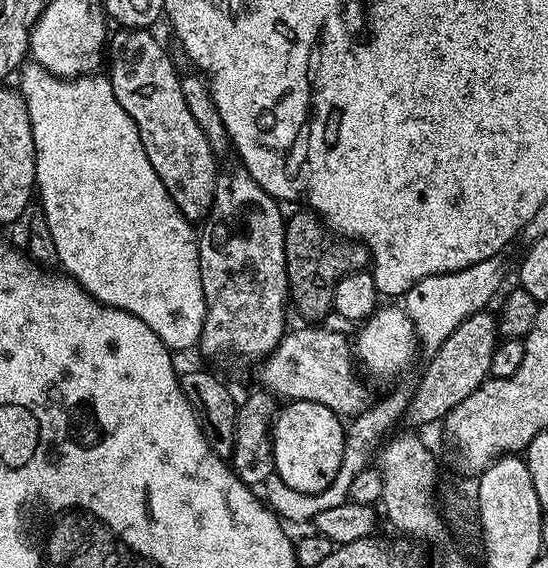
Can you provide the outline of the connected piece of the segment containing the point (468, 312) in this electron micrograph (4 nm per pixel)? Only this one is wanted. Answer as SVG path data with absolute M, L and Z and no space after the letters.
M492 257L448 275L432 275L416 283L402 298L402 307L414 326L421 353L430 358L462 322L487 309L504 280L501 257Z

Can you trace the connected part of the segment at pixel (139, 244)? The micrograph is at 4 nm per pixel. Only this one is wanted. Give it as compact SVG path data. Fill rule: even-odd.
M28 62L19 69L20 84L18 91L23 96L26 106L30 110L30 126L34 130L34 150L36 151L36 192L38 193L38 204L42 209L46 222L50 226L50 235L54 238L54 246L58 246L59 267L67 275L71 276L82 285L87 292L99 302L109 304L123 312L134 314L134 318L142 318L158 338L169 350L176 348L195 349L200 342L204 315L206 314L206 302L202 294L202 274L198 262L198 239L197 229L193 221L187 220L174 206L170 194L166 194L166 186L162 186L162 178L154 174L154 166L150 166L150 158L146 158L146 150L142 150L142 138L138 134L138 126L122 110L122 102L114 98L114 86L107 75L91 74L76 76L72 79L58 77L47 72L40 64Z

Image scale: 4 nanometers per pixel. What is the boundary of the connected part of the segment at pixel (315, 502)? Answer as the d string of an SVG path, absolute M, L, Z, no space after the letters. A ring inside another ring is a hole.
M416 368L408 369L397 379L396 388L390 391L380 402L376 401L365 408L359 415L353 417L345 427L344 444L342 452L342 466L338 468L338 475L334 482L324 491L318 494L303 494L302 491L293 490L286 485L280 475L273 473L262 485L262 494L268 507L287 523L298 524L311 523L318 514L322 514L331 507L337 507L349 501L350 483L370 466L370 452L374 451L382 435L384 435L394 423L403 419L406 410L413 401L414 393L421 381L421 371ZM264 492L264 493L263 493ZM290 521L290 522L289 522Z

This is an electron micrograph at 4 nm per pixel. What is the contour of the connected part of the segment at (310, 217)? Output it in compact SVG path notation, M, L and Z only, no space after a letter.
M300 210L284 221L284 249L288 295L294 312L304 322L322 322L332 312L334 286L348 272L362 272L369 267L368 248L363 242L335 235L324 226L324 221L311 210Z

